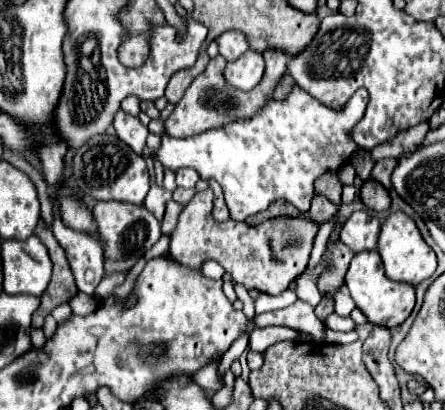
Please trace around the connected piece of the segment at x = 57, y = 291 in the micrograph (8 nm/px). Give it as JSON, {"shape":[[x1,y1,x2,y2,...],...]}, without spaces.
{"shape":[[44,221,38,223,36,227,36,235,40,237,40,241,48,247,48,253,50,253,50,259,54,263,54,271,52,271,52,281,46,289,46,293,50,297,42,297,42,305,38,307,38,311,34,313,32,317,32,327,36,329,42,329,44,325,44,319,46,315,62,305,62,303,68,303,76,293,76,283,74,283,74,277,72,277,72,271,70,271,70,265,68,265,68,259,66,259,66,253,64,249,58,245,58,241,54,239,52,231,44,225]]}

